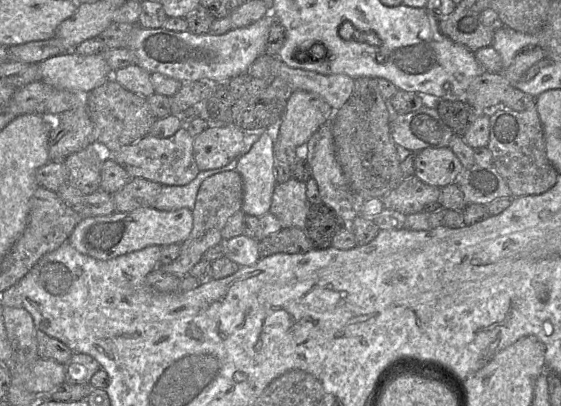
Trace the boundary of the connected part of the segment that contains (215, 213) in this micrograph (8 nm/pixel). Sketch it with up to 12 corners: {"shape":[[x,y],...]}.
{"shape":[[236,171],[205,179],[193,228],[163,272],[184,277],[242,210]]}

